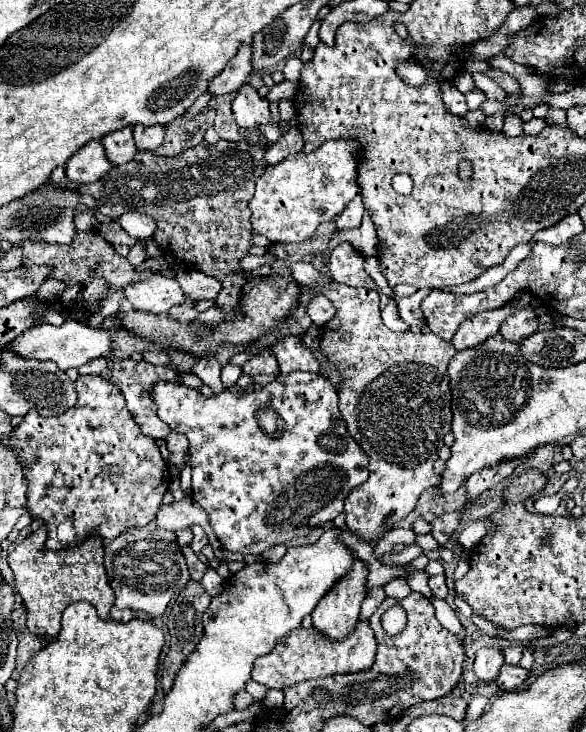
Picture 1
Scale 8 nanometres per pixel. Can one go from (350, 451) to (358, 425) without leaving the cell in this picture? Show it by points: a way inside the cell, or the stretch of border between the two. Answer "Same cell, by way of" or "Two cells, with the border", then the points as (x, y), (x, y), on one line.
Two cells, with the border (338, 392), (339, 409), (342, 418), (346, 421), (347, 431), (370, 457), (368, 464), (369, 478), (350, 492), (344, 504), (344, 511)

